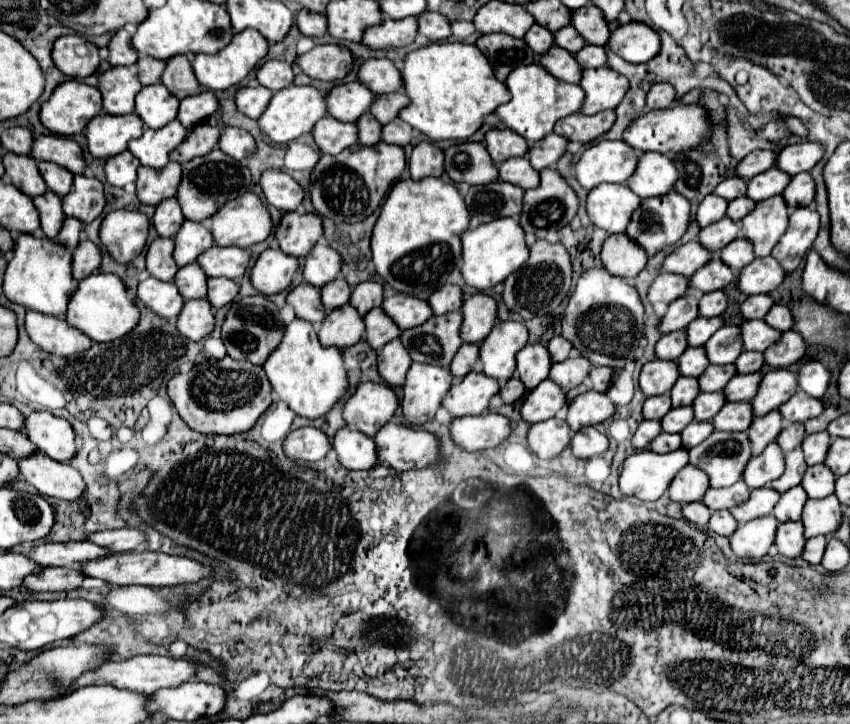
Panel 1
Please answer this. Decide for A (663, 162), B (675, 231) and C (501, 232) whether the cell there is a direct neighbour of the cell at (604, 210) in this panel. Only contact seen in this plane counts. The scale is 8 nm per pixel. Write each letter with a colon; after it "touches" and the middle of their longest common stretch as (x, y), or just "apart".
A: touches (633, 191)
B: touches (633, 215)
C: apart

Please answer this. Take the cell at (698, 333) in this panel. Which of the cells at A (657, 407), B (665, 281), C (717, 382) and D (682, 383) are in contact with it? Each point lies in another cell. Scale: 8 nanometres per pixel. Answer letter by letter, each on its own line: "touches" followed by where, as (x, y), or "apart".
A: apart
B: apart
C: apart
D: apart

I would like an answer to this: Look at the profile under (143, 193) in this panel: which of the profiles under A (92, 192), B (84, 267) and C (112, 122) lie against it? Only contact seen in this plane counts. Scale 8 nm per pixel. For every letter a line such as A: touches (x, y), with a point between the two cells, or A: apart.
A: apart
B: apart
C: apart

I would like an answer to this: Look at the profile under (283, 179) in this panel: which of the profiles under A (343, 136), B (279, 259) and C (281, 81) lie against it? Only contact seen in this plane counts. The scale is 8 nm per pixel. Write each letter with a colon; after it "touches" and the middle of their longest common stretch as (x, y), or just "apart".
A: apart
B: apart
C: apart

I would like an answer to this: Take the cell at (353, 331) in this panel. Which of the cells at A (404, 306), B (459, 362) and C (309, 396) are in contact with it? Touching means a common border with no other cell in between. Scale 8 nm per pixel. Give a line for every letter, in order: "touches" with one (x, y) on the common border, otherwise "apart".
A: apart
B: apart
C: touches (326, 345)

